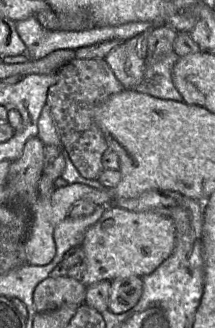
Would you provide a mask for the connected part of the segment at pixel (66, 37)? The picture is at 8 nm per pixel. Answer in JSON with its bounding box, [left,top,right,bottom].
[16,16,152,60]

